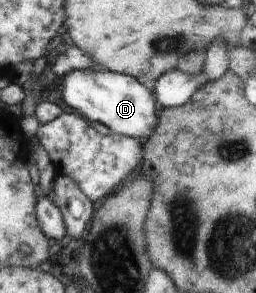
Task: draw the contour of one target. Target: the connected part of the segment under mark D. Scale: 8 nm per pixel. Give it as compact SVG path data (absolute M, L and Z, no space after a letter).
M99 68L94 71L73 70L63 76L62 98L84 119L103 123L113 134L139 140L151 135L156 128L159 112L155 109L153 94L138 79Z

